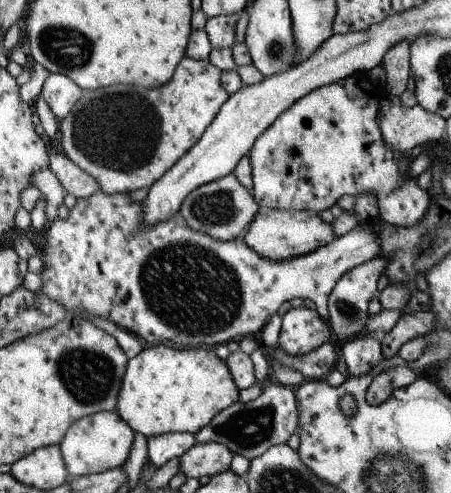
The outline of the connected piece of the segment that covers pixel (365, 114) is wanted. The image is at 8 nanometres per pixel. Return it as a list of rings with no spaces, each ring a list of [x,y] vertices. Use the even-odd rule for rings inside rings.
[[[351,75],[335,82],[317,87],[311,92],[308,92],[305,96],[296,100],[291,106],[287,107],[279,116],[268,126],[251,145],[251,150],[248,152],[250,160],[252,185],[250,192],[254,198],[254,202],[258,206],[264,206],[270,209],[281,209],[290,211],[313,211],[319,213],[321,210],[329,209],[333,204],[336,204],[338,198],[343,194],[349,194],[351,196],[356,195],[372,195],[375,197],[376,208],[378,209],[379,218],[385,222],[392,224],[393,226],[408,227],[413,226],[424,215],[429,204],[428,193],[415,183],[415,177],[409,177],[409,164],[413,159],[410,159],[407,151],[400,151],[388,147],[382,139],[378,122],[378,110],[379,103],[382,104],[383,99],[387,98],[387,92],[380,85],[376,85],[373,81],[370,81],[366,75]]]

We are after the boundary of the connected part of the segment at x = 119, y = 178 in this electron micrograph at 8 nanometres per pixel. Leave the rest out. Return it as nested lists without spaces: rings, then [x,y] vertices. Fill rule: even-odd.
[[[183,55],[183,58],[177,63],[174,68],[172,77],[161,86],[146,89],[142,86],[117,84],[117,86],[107,85],[105,88],[99,87],[93,90],[82,90],[81,96],[77,99],[77,102],[71,106],[67,111],[67,114],[57,123],[59,134],[59,142],[61,145],[62,153],[71,162],[74,162],[81,170],[84,170],[87,174],[90,174],[95,180],[95,184],[99,185],[102,193],[130,193],[137,188],[143,188],[144,186],[150,186],[160,176],[163,176],[164,172],[167,172],[181,158],[182,154],[185,154],[187,150],[193,146],[199,137],[203,134],[203,131],[209,126],[209,123],[215,118],[219,107],[227,100],[228,94],[223,90],[223,86],[220,81],[220,70],[211,65],[208,59],[195,60]]]

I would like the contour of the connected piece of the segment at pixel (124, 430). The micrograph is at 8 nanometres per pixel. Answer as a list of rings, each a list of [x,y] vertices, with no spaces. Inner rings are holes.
[[[113,410],[96,412],[75,420],[65,431],[58,445],[69,477],[76,477],[120,467],[129,454],[132,440],[133,431]]]

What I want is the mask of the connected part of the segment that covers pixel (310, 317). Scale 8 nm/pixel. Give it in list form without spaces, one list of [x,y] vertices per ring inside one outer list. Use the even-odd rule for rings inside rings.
[[[306,307],[291,308],[280,317],[277,344],[285,354],[307,354],[328,338],[329,328],[315,310]]]

